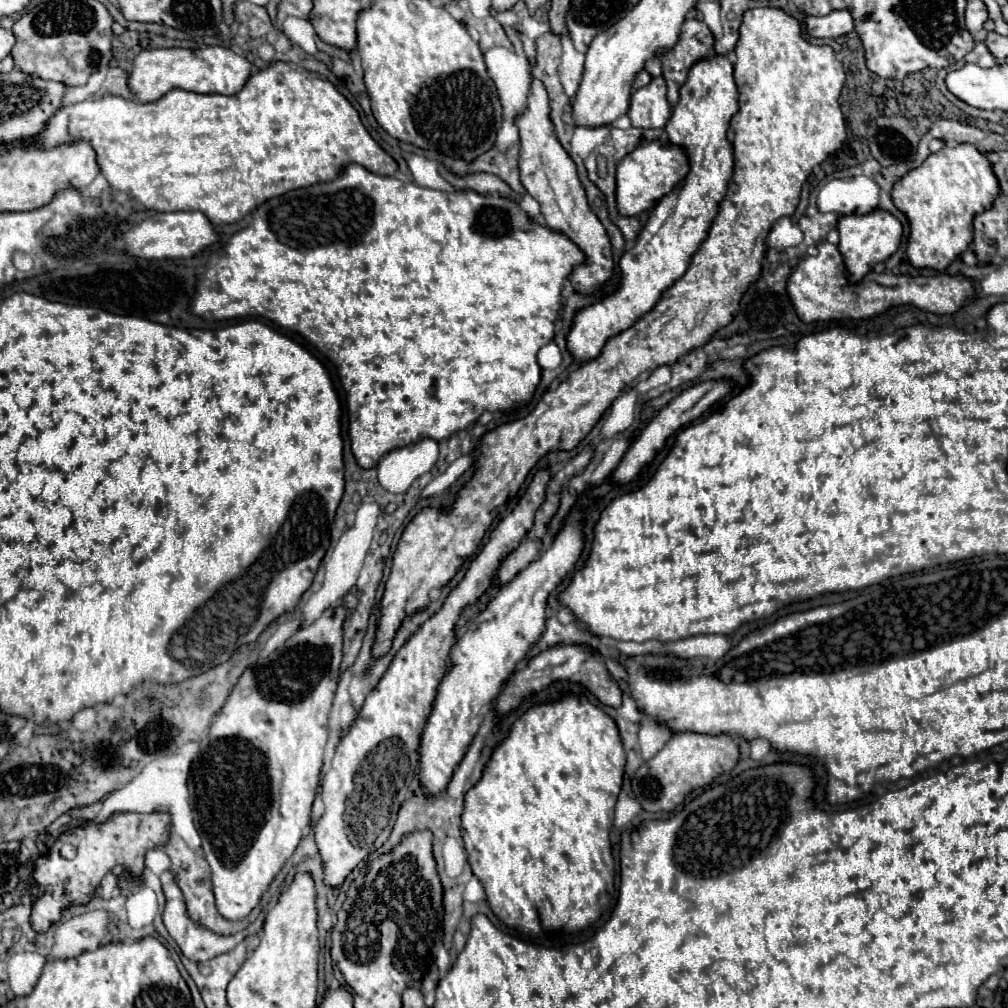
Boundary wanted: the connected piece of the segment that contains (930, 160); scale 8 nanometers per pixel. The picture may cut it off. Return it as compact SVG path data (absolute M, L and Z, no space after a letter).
M972 144L944 146L936 154L930 154L922 162L922 166L906 172L892 188L892 202L900 212L906 214L908 224L910 224L908 246L906 246L908 262L914 268L932 268L932 270L944 272L948 268L948 264L956 260L956 256L960 256L964 250L970 248L972 220L976 214L984 212L984 208L992 206L996 192L998 192L998 184L996 184L996 176L992 172L992 166L982 152L972 148Z

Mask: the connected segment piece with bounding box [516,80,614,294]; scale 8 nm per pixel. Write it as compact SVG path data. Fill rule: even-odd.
M532 80L530 92L528 92L528 106L526 110L516 118L516 126L520 132L520 180L526 192L540 202L542 216L546 220L546 226L554 232L564 234L570 238L582 252L584 262L572 268L570 282L576 292L590 294L594 286L604 284L604 280L610 280L614 260L610 250L610 240L606 236L604 226L596 218L596 214L590 210L586 202L586 192L578 180L576 166L568 152L562 148L562 144L556 138L554 124L550 120L550 104L546 88L540 80Z

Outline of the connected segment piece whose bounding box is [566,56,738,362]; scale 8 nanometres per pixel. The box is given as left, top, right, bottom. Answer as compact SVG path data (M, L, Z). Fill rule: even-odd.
M712 56L694 64L666 124L668 140L670 144L684 148L690 172L684 178L684 184L678 184L658 202L640 230L636 244L622 254L618 262L622 270L620 286L612 294L574 314L572 328L566 334L566 348L576 362L598 358L608 338L620 334L642 318L660 300L662 292L686 272L692 254L708 236L708 228L716 218L720 200L724 200L728 180L732 178L732 146L726 140L726 130L736 112L738 90L734 82L734 66L728 62L728 56Z

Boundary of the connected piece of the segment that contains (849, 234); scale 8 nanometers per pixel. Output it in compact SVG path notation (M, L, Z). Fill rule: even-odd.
M872 210L870 214L864 214L864 216L856 216L856 214L842 216L838 220L838 234L840 234L838 250L844 258L848 280L856 284L868 272L872 272L876 264L882 264L886 258L890 258L898 250L900 238L902 238L902 224L884 210Z

